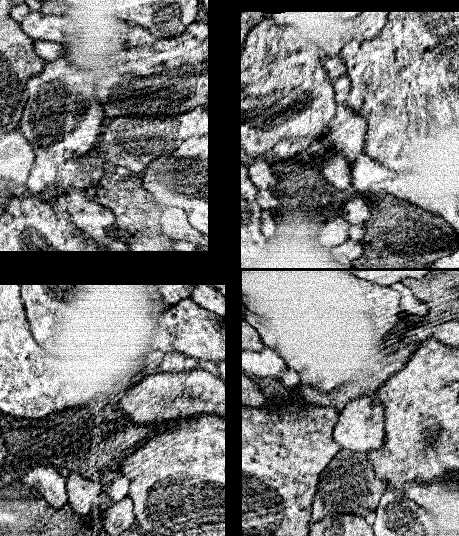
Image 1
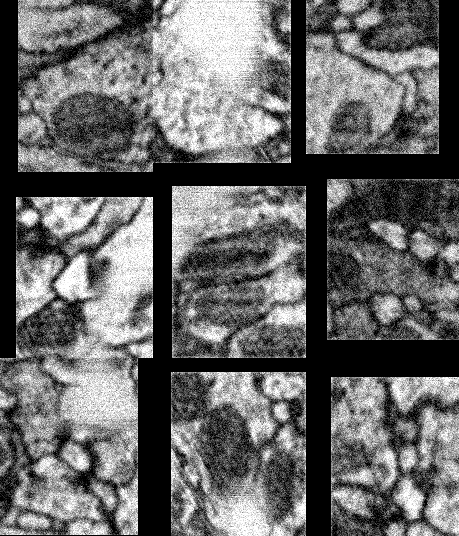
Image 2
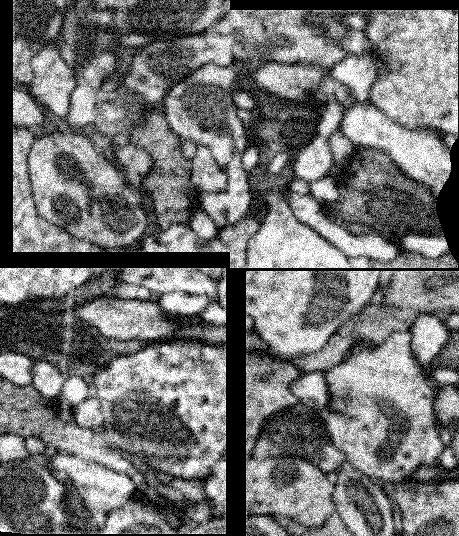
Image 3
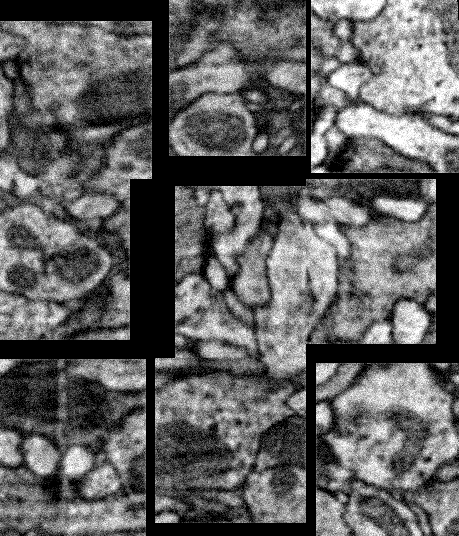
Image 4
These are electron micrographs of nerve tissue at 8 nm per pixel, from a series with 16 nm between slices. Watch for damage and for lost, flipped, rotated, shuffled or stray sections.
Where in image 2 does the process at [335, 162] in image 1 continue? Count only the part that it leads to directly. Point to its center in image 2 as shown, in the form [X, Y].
[395, 531]

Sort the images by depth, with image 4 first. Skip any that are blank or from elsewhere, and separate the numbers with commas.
4, 3, 2, 1

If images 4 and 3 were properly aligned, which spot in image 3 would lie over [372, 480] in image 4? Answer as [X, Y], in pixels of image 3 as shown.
[358, 465]

